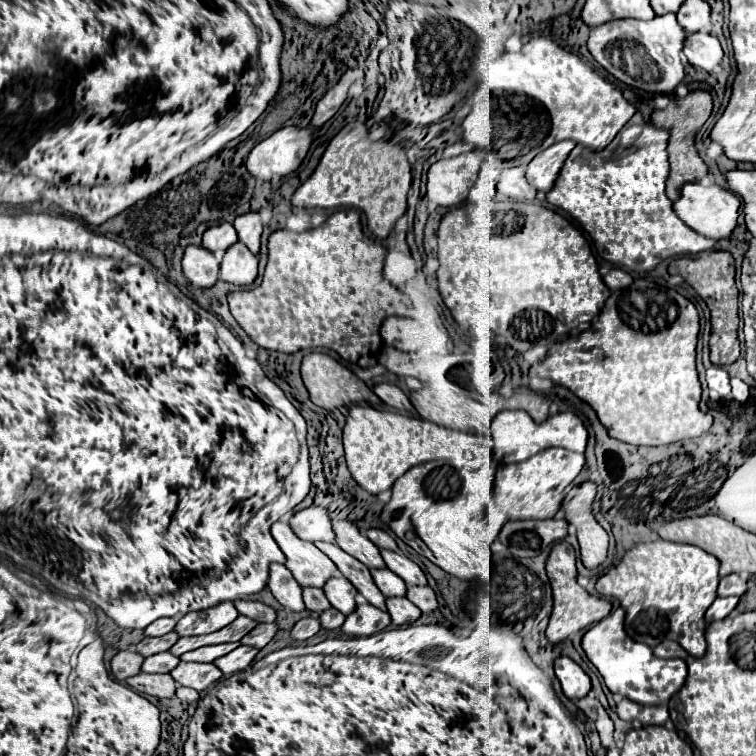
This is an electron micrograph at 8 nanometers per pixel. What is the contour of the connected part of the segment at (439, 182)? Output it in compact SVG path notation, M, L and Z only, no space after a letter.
M471 150L449 160L437 160L427 172L427 200L431 204L463 204L477 180L485 152Z

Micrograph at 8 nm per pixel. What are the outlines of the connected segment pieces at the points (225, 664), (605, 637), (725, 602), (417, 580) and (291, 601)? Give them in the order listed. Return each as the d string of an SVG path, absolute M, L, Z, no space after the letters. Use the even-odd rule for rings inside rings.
M239 646L233 652L225 654L223 658L217 658L215 664L217 664L217 668L221 668L221 672L225 676L229 676L229 674L235 674L235 672L245 670L253 662L253 658L257 656L257 652L259 650L253 648L253 646Z
M617 608L607 618L597 622L589 628L583 636L583 650L593 666L601 672L607 688L613 694L621 694L637 704L667 704L669 698L681 688L687 676L687 666L679 658L663 660L653 654L653 650L643 644L635 642L623 628L625 610Z
M737 596L717 598L717 600L709 606L709 610L707 610L707 614L705 614L705 620L707 620L707 622L715 622L715 620L723 620L723 618L727 618L727 616L735 610L737 602L739 602Z
M381 550L381 556L383 556L387 568L391 572L395 572L397 576L401 576L407 582L407 586L425 586L427 584L425 572L407 556L397 554L393 550Z
M271 564L271 572L269 572L269 582L267 586L271 588L273 596L289 610L301 612L305 610L303 604L303 588L297 584L297 580L293 578L293 574L283 566L283 564Z

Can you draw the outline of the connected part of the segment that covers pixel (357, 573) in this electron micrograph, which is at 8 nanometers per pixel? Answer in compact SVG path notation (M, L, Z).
M317 542L315 544L321 552L325 552L341 570L341 574L359 590L359 594L363 594L367 598L369 604L377 606L379 610L385 610L385 596L375 588L375 582L371 578L371 572L365 564L361 564L359 560L355 560L353 556L349 556L347 552L343 552L337 544L327 544L327 542Z

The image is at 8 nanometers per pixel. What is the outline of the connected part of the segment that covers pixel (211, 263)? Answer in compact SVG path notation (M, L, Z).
M187 246L183 256L183 274L189 282L211 288L219 280L219 266L221 260L213 256L213 252L205 250L203 246Z

